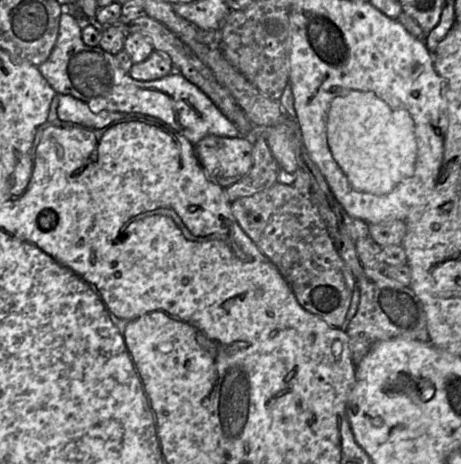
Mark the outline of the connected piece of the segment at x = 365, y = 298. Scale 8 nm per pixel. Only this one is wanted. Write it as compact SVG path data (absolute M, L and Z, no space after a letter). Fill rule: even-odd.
M363 268L362 275L356 279L360 300L355 316L345 325L351 358L358 366L372 347L389 339L407 339L429 343L427 315L419 297L410 286L402 285L385 275L383 271Z

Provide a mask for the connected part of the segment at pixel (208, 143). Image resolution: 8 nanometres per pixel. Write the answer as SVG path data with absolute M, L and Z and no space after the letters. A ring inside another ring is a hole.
M209 135L195 144L198 161L208 178L223 188L241 180L253 163L250 136Z

